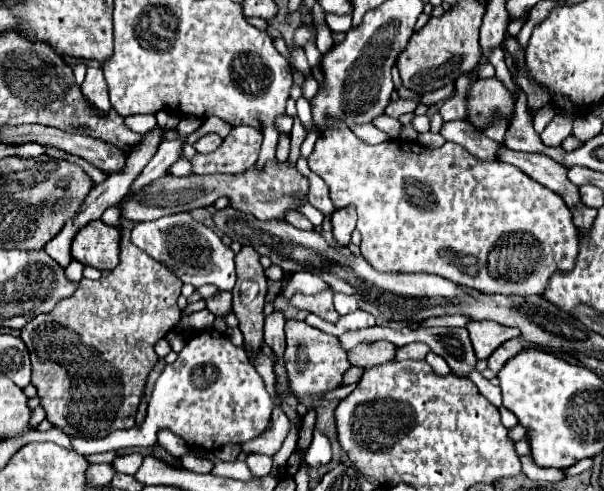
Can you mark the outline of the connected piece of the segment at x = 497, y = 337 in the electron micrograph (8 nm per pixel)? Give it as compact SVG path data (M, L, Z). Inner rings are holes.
M472 321L466 329L470 333L478 359L490 357L504 341L520 337L518 329L510 329L510 327L504 327L494 321Z

